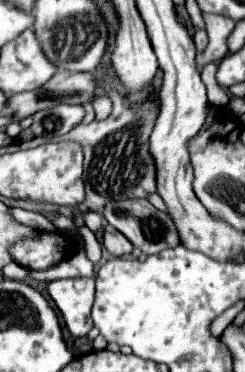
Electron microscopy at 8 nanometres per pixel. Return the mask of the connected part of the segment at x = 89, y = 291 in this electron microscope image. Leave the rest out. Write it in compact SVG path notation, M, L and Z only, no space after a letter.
M67 278L53 280L47 286L49 296L55 306L61 310L63 320L73 336L87 336L93 328L91 306L95 298L95 280L93 278Z

